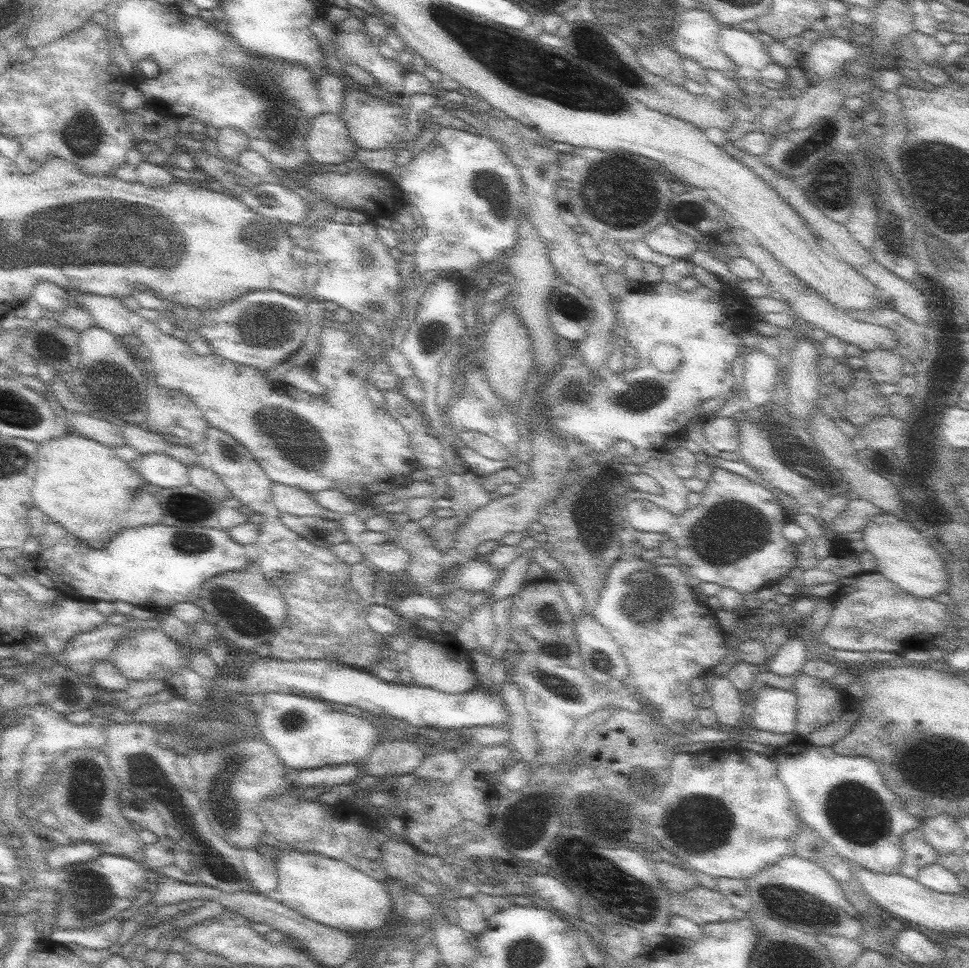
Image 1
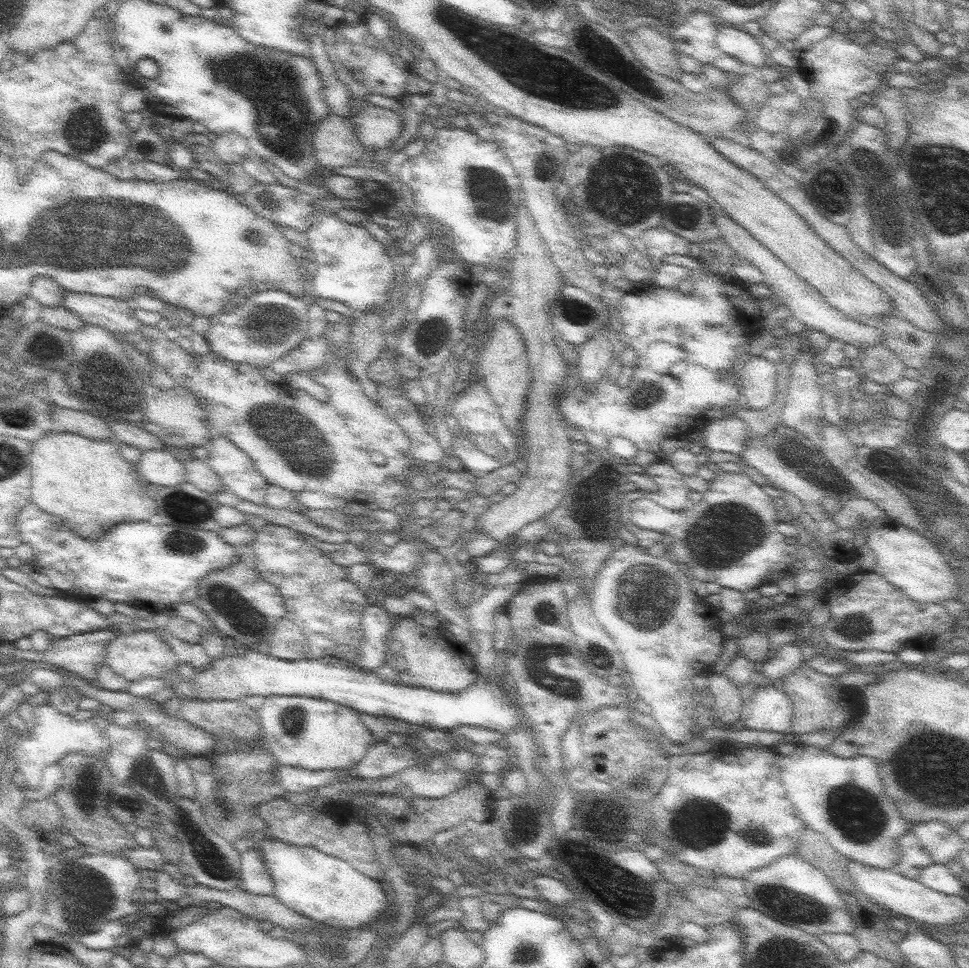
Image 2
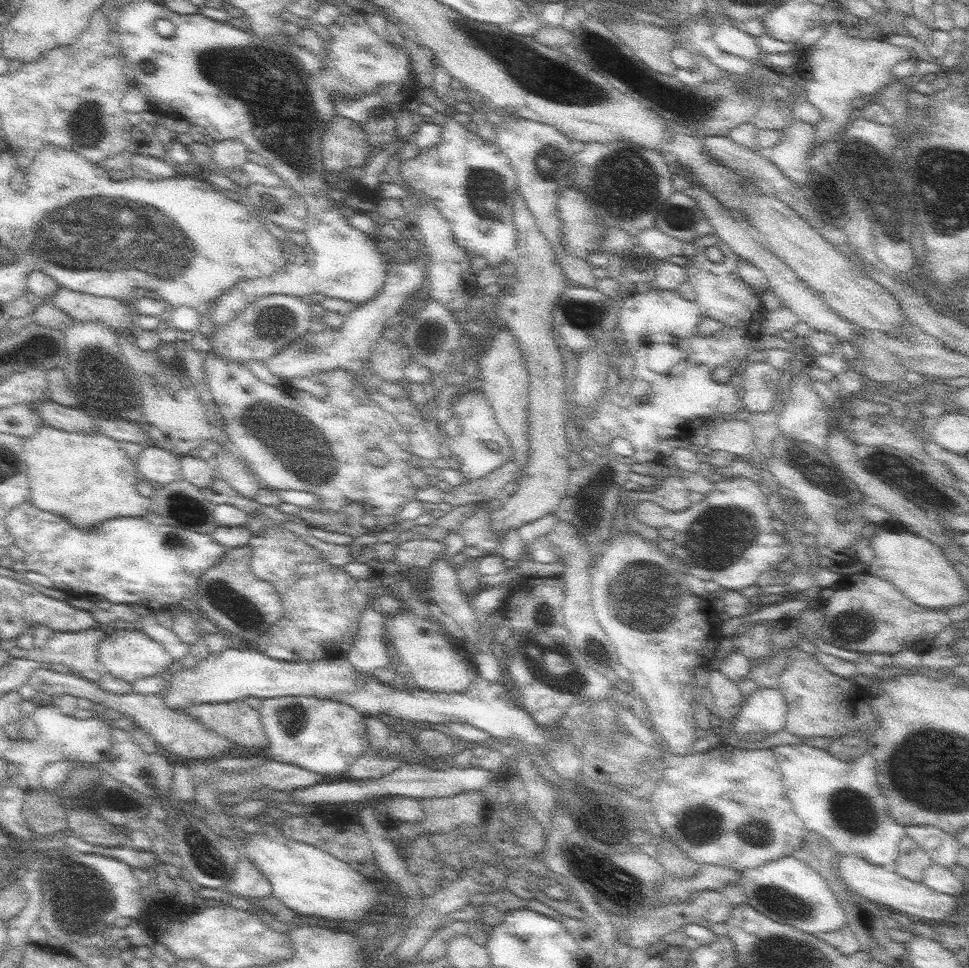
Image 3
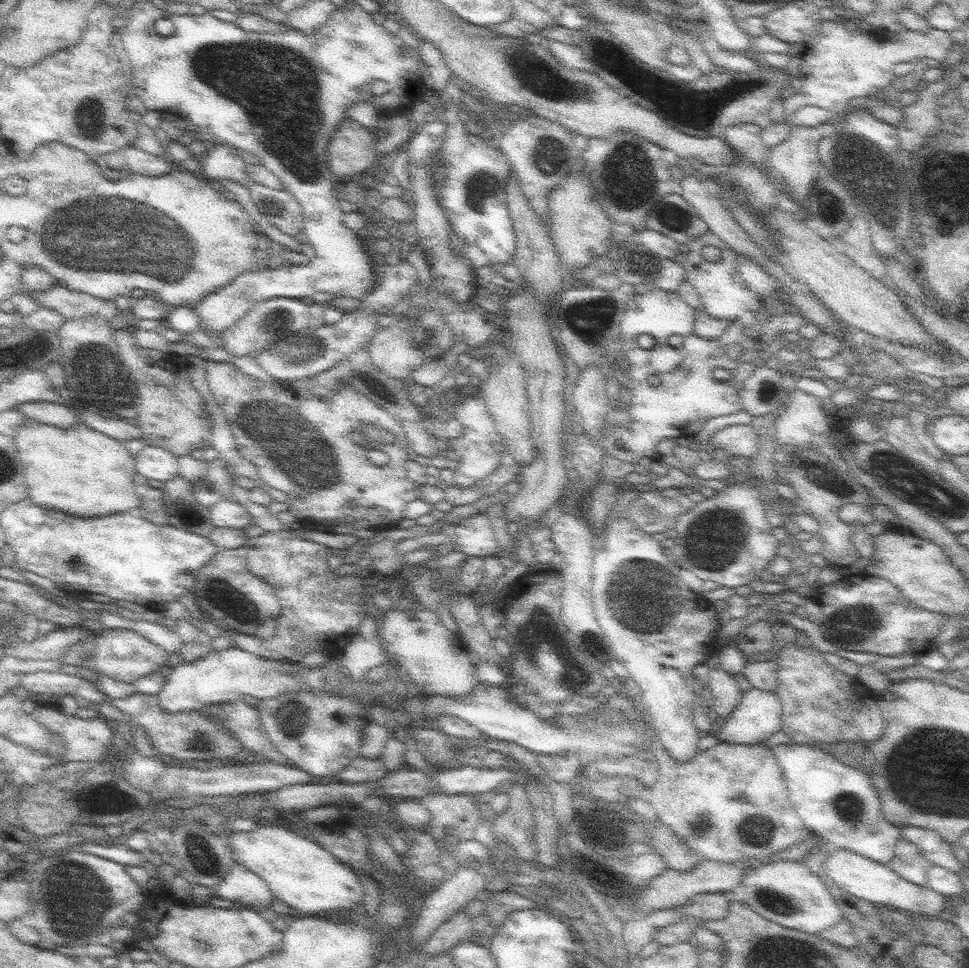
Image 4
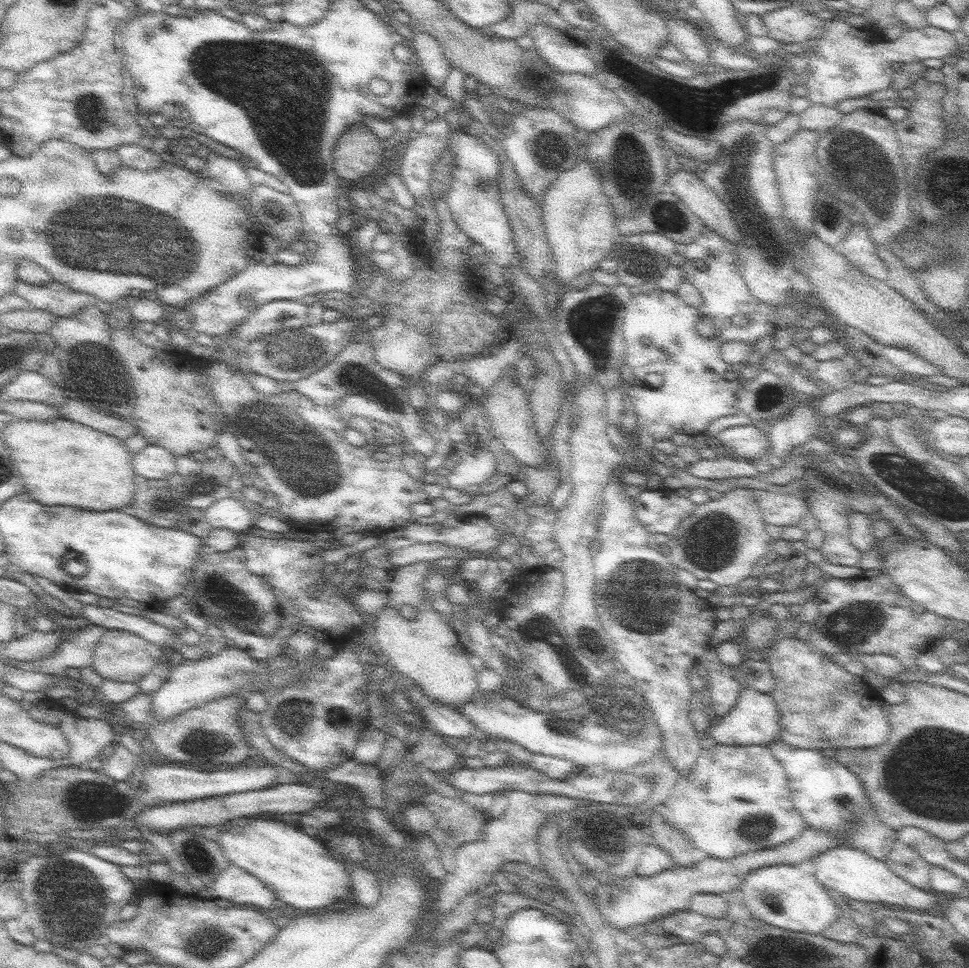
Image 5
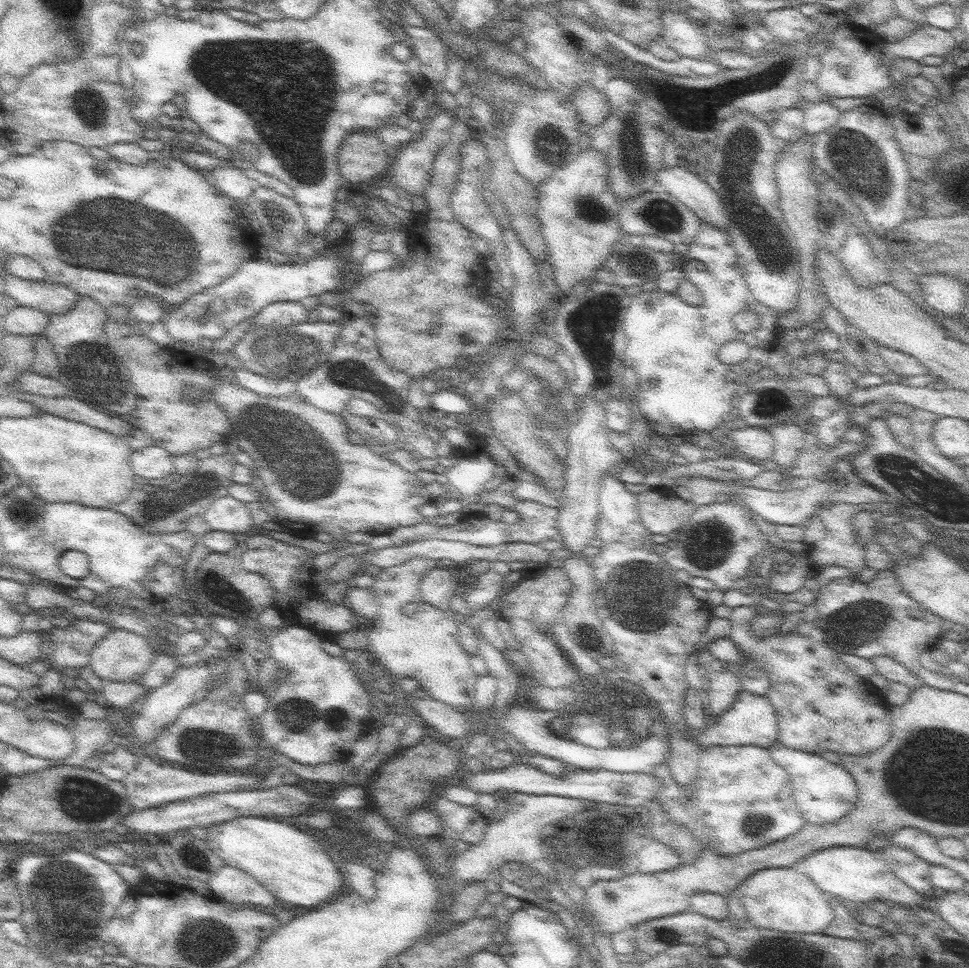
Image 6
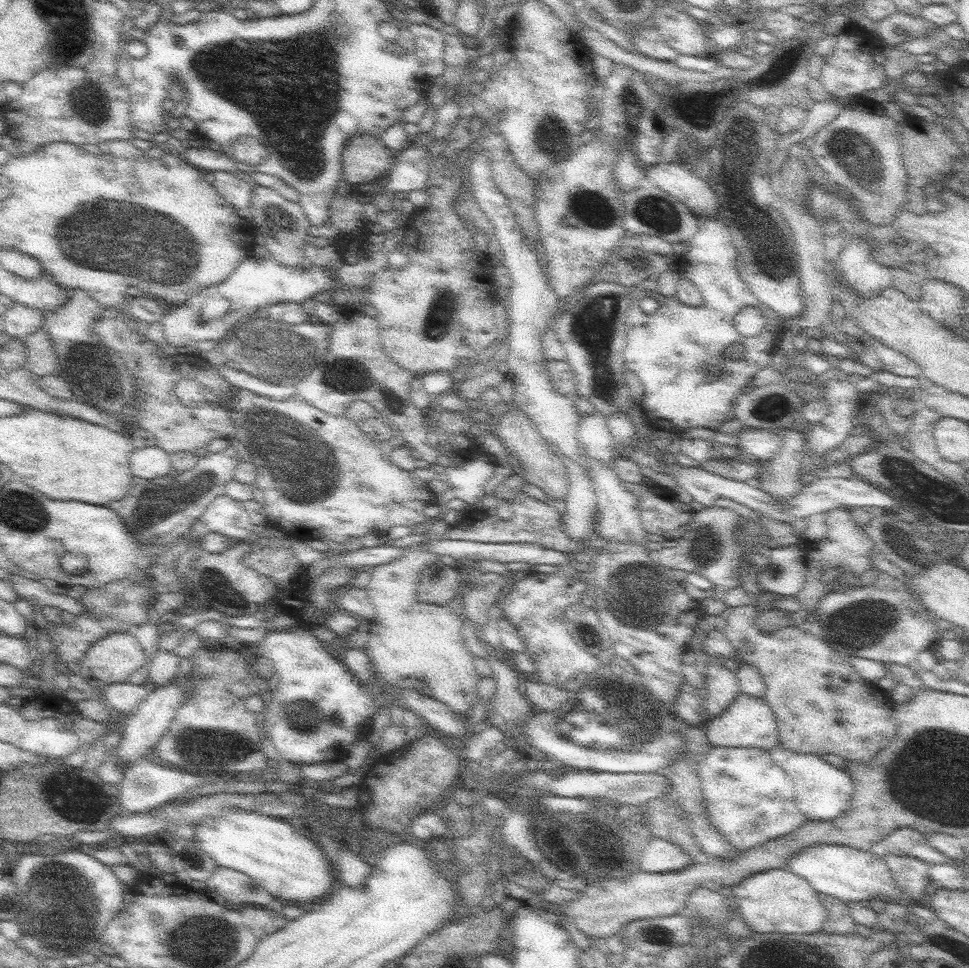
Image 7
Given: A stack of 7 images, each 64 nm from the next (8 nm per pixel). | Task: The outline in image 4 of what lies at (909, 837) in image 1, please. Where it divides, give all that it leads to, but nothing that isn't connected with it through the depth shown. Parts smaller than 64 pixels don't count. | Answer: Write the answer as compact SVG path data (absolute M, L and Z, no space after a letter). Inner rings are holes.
M901 838L901 840L897 840L895 858L889 866L901 876L901 880L907 880L917 886L925 886L927 872L933 864L921 854L917 844L911 844L907 838Z

